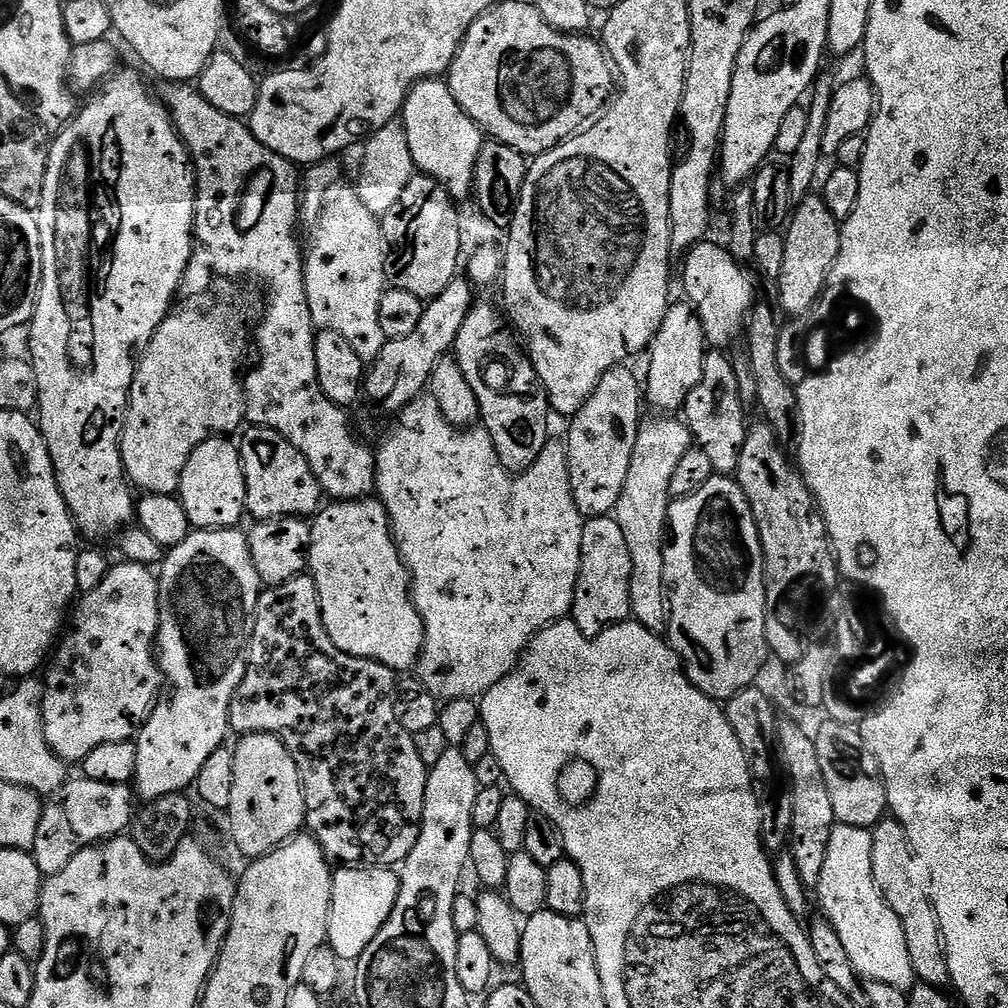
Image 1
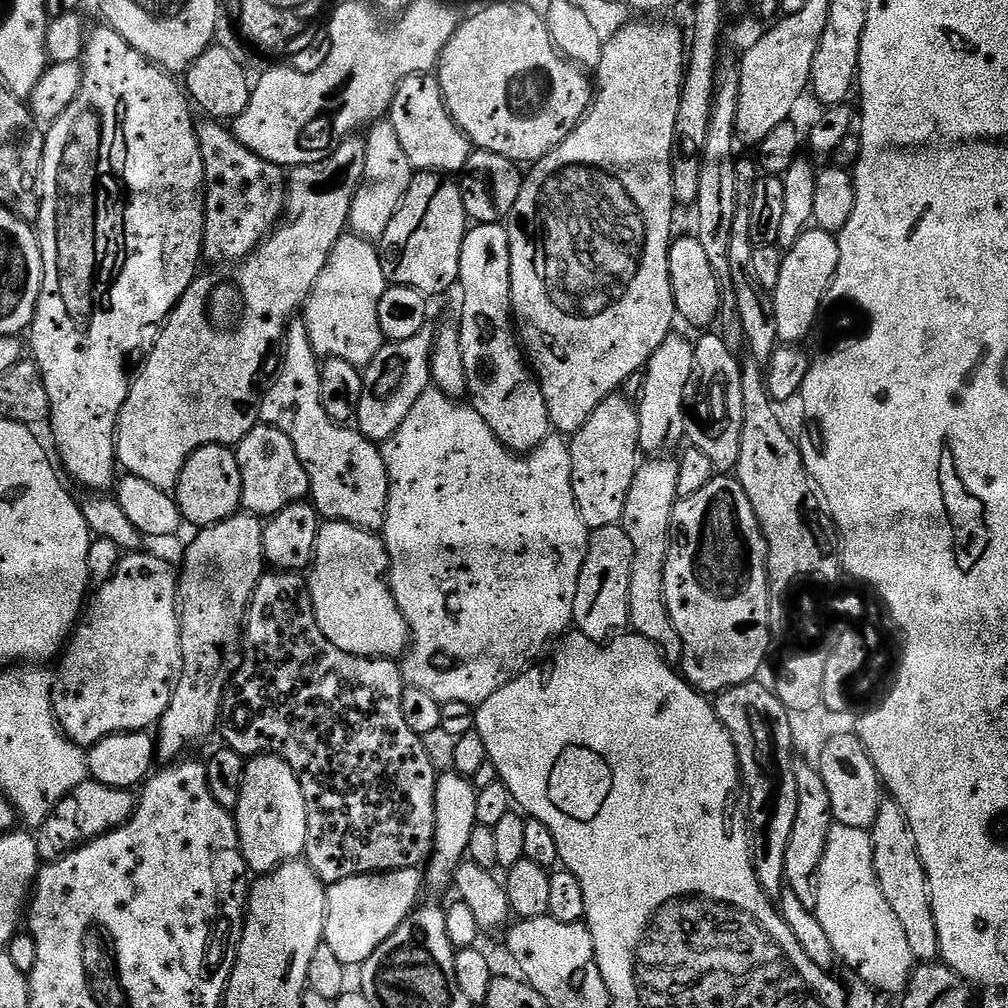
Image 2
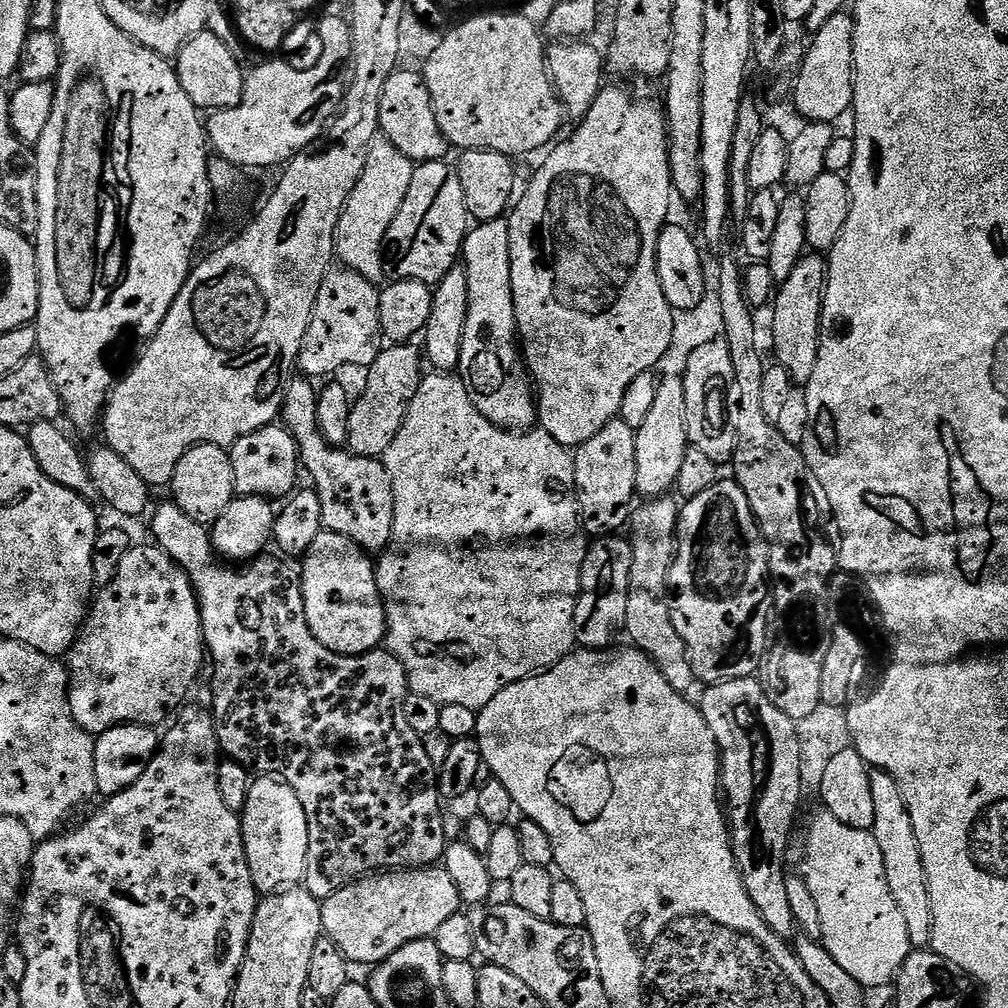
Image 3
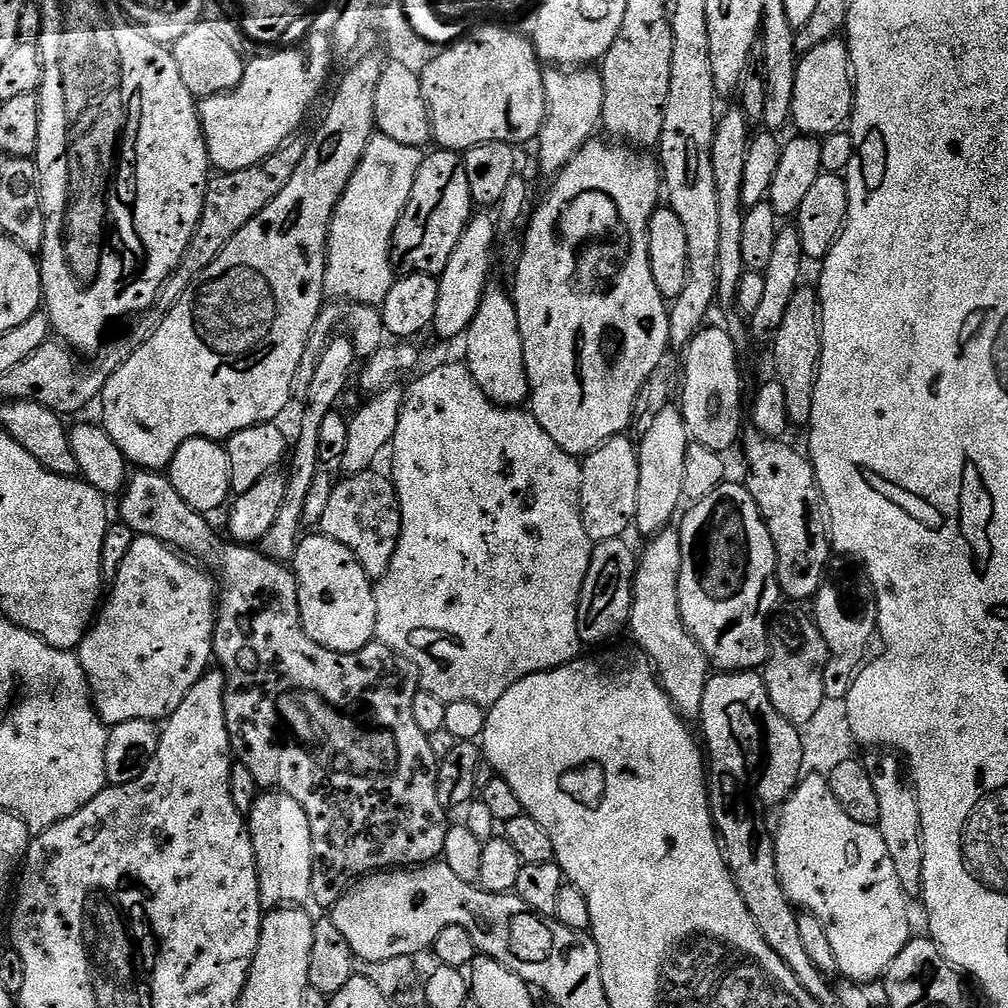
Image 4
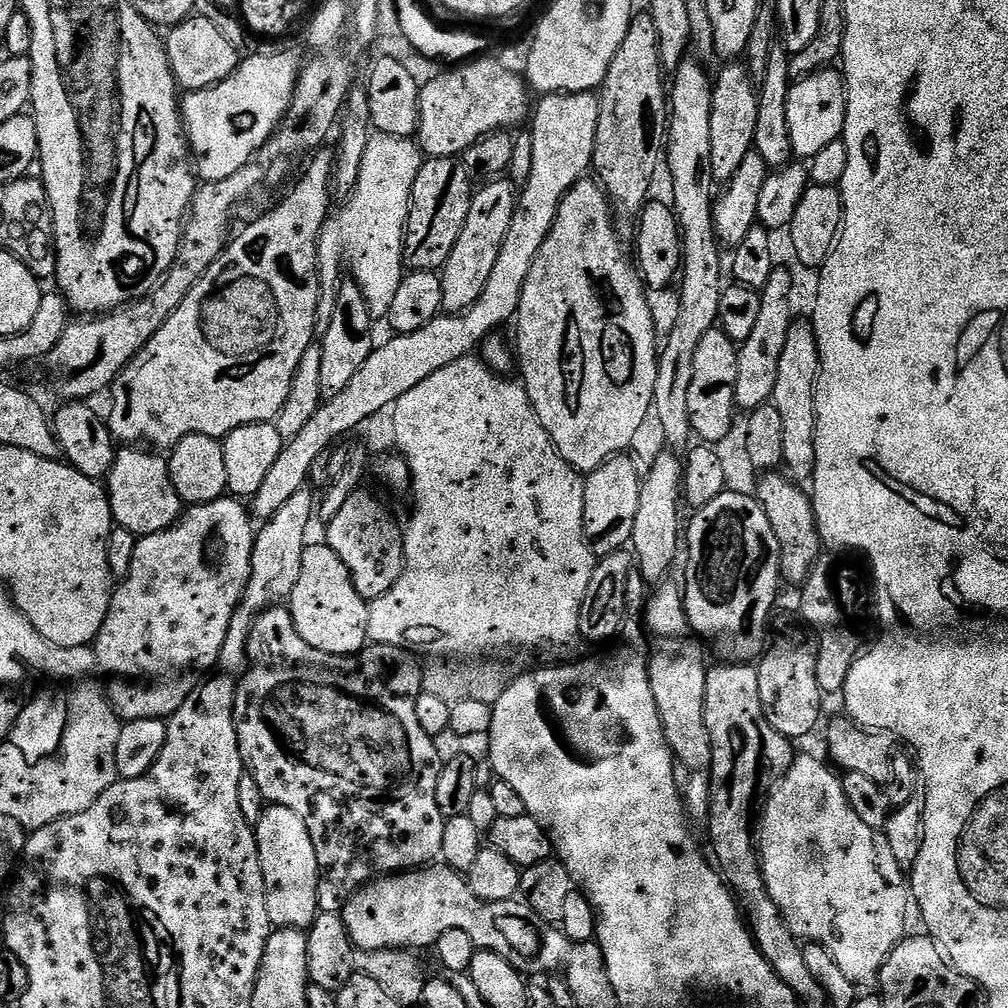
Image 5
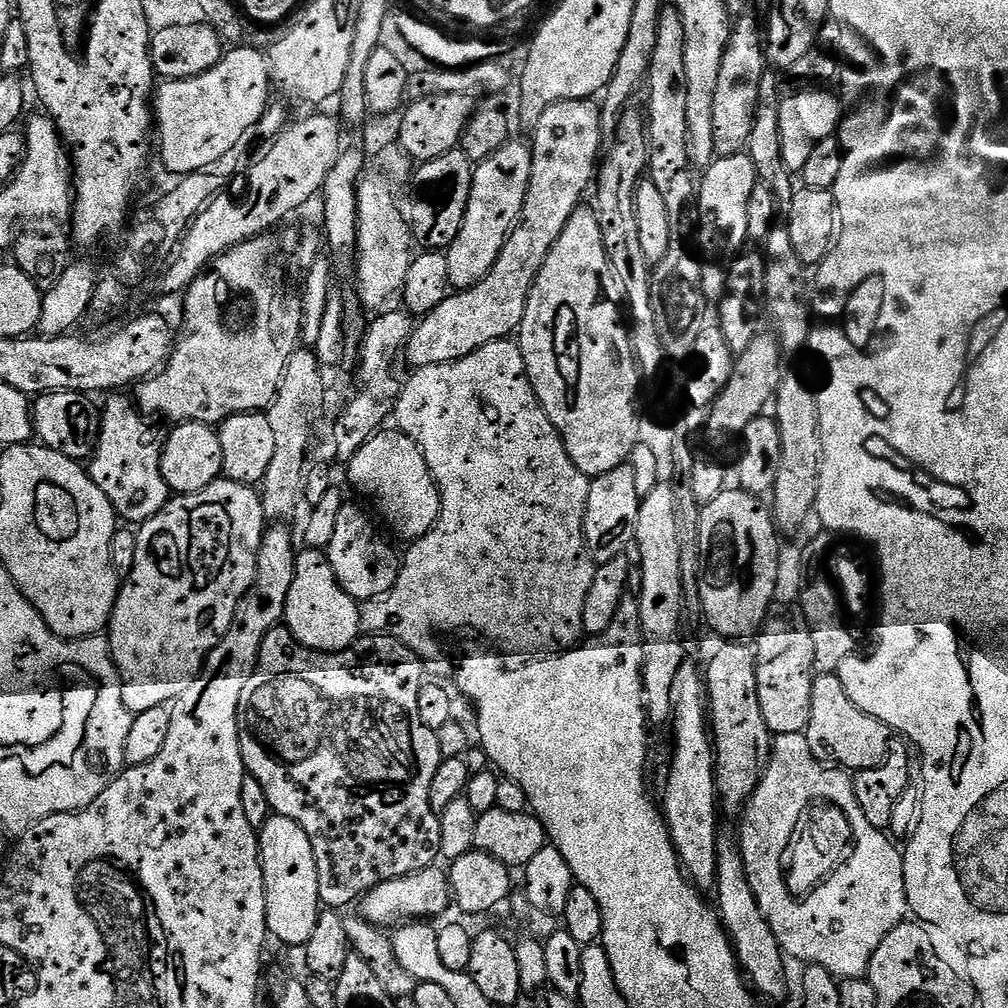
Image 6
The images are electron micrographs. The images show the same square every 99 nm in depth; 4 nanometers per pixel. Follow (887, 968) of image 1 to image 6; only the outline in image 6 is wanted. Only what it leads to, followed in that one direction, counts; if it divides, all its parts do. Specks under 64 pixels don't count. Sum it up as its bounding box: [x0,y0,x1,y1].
[738,732,910,980]

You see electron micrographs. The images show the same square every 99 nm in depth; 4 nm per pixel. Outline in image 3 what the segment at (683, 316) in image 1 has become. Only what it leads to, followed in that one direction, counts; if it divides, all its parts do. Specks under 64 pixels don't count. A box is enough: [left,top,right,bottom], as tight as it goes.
[636,377,689,498]

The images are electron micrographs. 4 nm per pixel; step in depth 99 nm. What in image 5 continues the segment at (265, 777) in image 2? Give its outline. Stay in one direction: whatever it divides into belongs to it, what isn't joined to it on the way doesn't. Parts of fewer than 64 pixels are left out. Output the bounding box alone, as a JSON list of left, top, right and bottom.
[254,806,320,930]

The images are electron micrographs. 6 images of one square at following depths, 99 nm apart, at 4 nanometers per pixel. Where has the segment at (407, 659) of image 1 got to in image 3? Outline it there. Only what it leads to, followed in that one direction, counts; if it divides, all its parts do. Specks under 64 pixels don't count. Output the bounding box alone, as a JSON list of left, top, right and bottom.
[302,530,388,656]

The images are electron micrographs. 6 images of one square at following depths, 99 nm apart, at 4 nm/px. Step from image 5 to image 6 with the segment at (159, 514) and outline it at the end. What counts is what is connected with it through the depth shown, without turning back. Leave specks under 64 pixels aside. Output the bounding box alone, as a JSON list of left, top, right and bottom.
[86,394,170,526]

